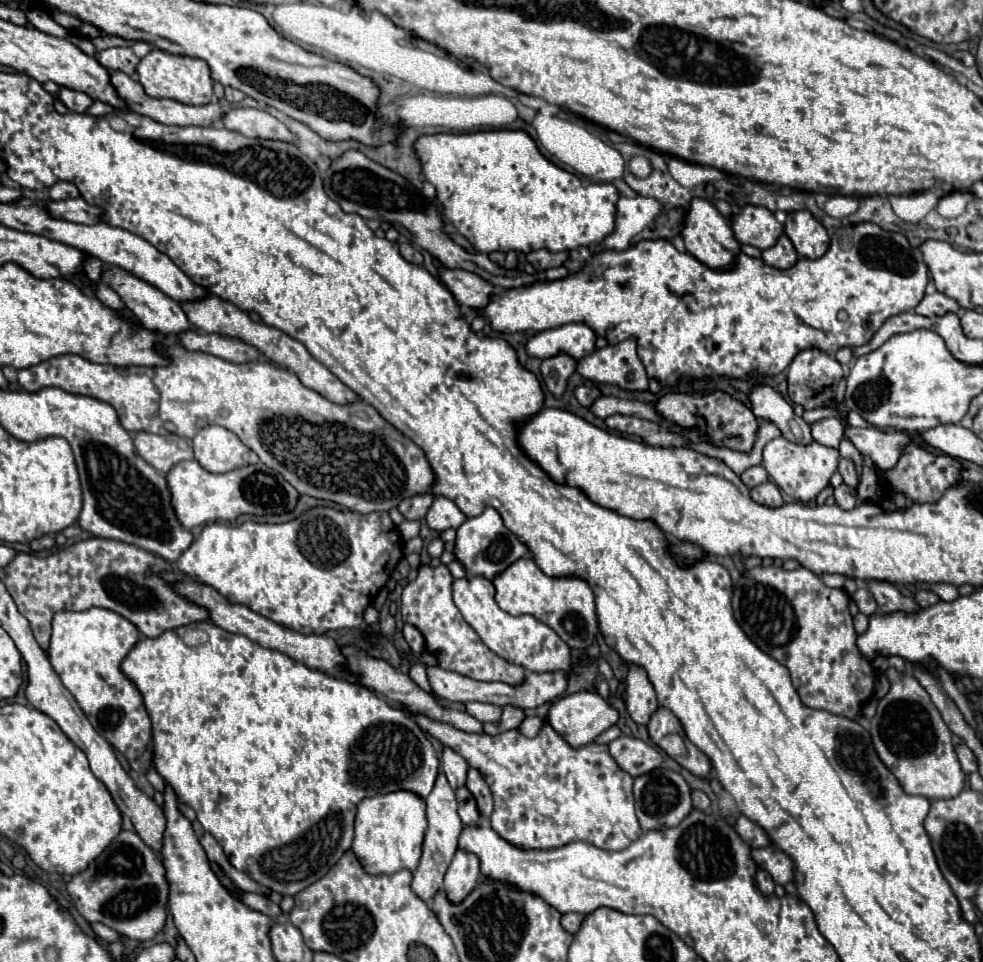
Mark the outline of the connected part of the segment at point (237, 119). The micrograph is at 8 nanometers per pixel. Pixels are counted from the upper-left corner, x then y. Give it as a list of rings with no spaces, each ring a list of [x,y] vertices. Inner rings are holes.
[[[234,108],[224,114],[224,126],[228,130],[240,132],[246,138],[262,138],[262,140],[280,140],[296,144],[298,136],[292,134],[278,118],[258,108]]]

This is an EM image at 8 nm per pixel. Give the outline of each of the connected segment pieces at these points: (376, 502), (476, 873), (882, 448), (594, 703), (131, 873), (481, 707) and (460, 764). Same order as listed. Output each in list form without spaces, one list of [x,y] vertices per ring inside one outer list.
[[[178,344],[164,346],[164,352],[172,358],[170,366],[112,366],[112,364],[96,364],[82,356],[66,356],[66,382],[44,382],[44,362],[18,370],[18,382],[24,390],[36,392],[46,386],[62,386],[66,392],[92,396],[102,402],[108,402],[116,408],[122,426],[128,432],[152,432],[152,434],[178,434],[186,438],[194,438],[198,430],[208,424],[218,424],[234,432],[248,448],[252,448],[258,458],[280,472],[300,494],[330,500],[348,510],[370,514],[370,512],[388,512],[396,508],[404,498],[414,494],[430,492],[434,484],[432,468],[424,456],[424,452],[402,432],[398,432],[392,424],[388,424],[378,412],[358,400],[354,404],[334,404],[320,396],[318,392],[306,388],[298,376],[290,370],[284,370],[270,362],[246,362],[234,364],[224,358],[206,354],[206,352],[190,352]]]
[[[458,850],[446,876],[444,876],[444,890],[458,902],[458,898],[466,898],[466,894],[474,888],[474,882],[480,878],[480,858],[472,852]]]
[[[846,426],[844,434],[854,442],[854,446],[868,454],[882,472],[892,470],[904,450],[914,442],[914,438],[906,432],[894,430],[878,430],[878,428],[854,428]]]
[[[576,692],[560,698],[550,706],[548,722],[554,726],[554,730],[558,730],[558,734],[566,738],[566,742],[570,742],[570,746],[584,746],[588,742],[594,742],[604,730],[618,722],[618,710],[596,692]]]
[[[122,830],[118,838],[82,872],[68,882],[76,910],[90,922],[102,922],[126,938],[144,942],[162,932],[166,924],[168,880],[162,858],[148,848],[136,832]]]
[[[466,702],[466,712],[474,718],[478,718],[480,722],[496,722],[502,714],[500,706],[494,704],[484,704],[484,702]]]
[[[444,748],[440,762],[442,762],[442,772],[446,774],[450,786],[452,786],[452,788],[464,786],[468,762],[466,762],[458,752],[454,752],[452,748]]]

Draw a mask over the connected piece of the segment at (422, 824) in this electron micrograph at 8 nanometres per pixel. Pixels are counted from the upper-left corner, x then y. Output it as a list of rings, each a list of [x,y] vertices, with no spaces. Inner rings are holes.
[[[390,792],[374,798],[364,798],[358,804],[354,822],[352,852],[362,868],[372,874],[394,874],[402,868],[414,870],[422,854],[422,838],[426,830],[426,804],[410,792]]]

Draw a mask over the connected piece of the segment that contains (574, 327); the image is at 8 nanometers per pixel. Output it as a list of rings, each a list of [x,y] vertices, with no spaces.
[[[570,322],[538,332],[526,344],[526,352],[538,358],[548,358],[562,350],[576,360],[592,354],[596,350],[596,332],[584,322]]]

